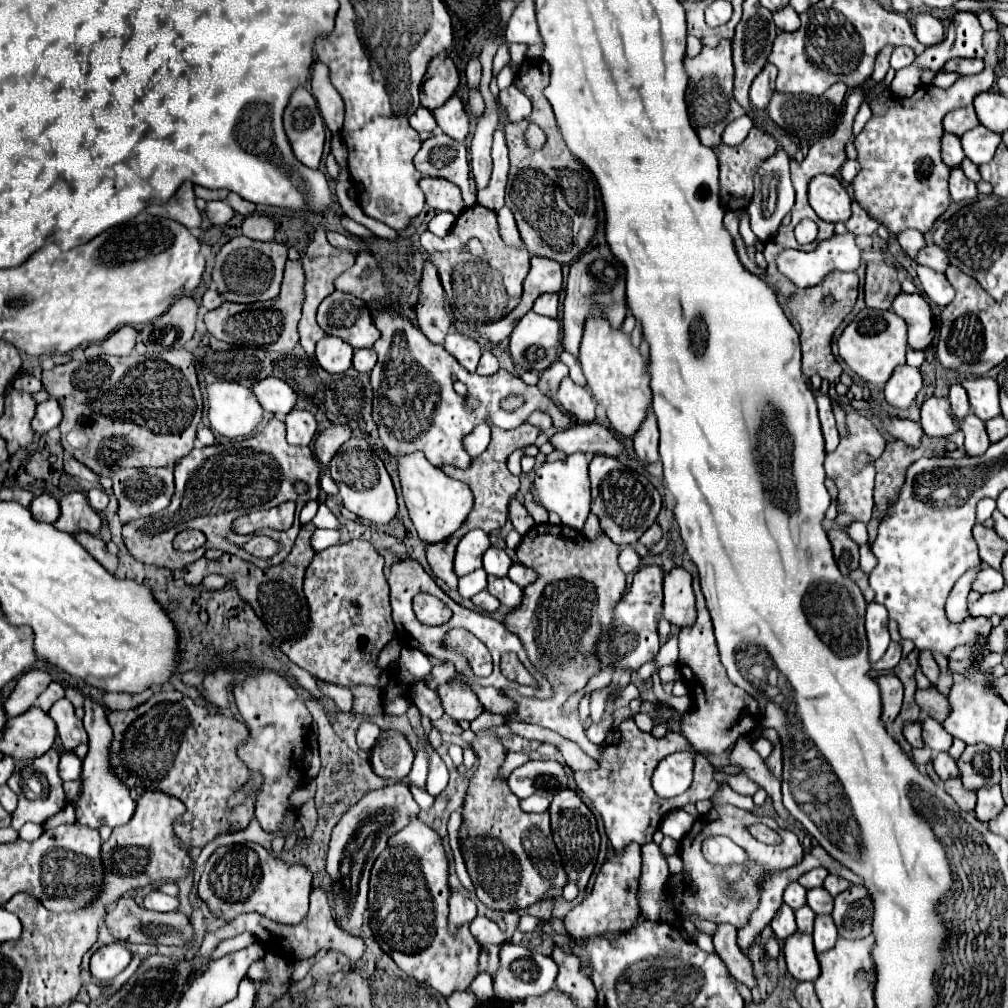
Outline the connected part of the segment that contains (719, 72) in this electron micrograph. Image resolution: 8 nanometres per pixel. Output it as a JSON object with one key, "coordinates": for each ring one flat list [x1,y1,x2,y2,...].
{"coordinates":[[722,40,716,48,702,46,702,52,694,58,684,60,684,68,688,74,688,88,686,88,686,104,690,122,696,128,696,134,704,146,716,146,722,142,724,128,740,118,746,116,746,110,734,100,732,84,734,84,734,66,732,66,732,48,730,40]]}

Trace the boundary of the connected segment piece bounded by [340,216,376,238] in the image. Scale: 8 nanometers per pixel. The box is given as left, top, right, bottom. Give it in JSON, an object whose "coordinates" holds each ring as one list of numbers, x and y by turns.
{"coordinates":[[342,216,340,220,342,220,342,226,344,226,350,234,354,234,354,236,358,236,358,238,376,238,376,236,374,236,366,226,362,226,362,224,350,220,348,216]]}

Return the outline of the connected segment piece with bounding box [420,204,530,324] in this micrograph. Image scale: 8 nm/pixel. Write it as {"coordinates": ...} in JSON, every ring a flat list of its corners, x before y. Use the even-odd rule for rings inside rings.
{"coordinates":[[474,204,458,216,454,228,444,238,434,236,432,232,424,232,420,236,420,244,426,260,430,260,438,270,456,320,468,324,488,324,508,316,518,306,522,296,522,282,530,270,530,254,524,248,510,248,500,240,494,210],[474,236,486,248,482,258,470,258,470,254,462,250,466,240]]}

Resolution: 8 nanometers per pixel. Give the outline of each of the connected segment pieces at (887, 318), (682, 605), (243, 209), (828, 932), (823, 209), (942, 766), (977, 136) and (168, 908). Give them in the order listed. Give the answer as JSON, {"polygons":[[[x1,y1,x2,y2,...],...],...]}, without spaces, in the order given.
{"polygons":[[[870,310,870,318,866,320,854,318,838,338,840,358,864,382,872,382,872,384,884,384,898,364,906,364,906,348,908,348,906,324,892,310,886,312]],[[672,568,664,578,664,610,662,616,684,628,696,620,696,598,692,592,692,576,684,568]],[[228,194,226,202,232,206,232,210,234,210,234,212,238,212,238,214,242,214,242,216,252,214,252,212,254,212,254,208,256,208,252,202,246,202,246,200,238,198,238,194]],[[816,916,814,920,814,948,816,952,830,950,838,940,838,932,832,916]],[[814,176,808,186,810,206,818,214,818,218,826,222,846,222,850,218,850,196,846,188,834,176]],[[938,752,938,754,932,758,932,764,934,764,934,770,936,770,936,774,940,776,940,780,948,780,948,778,958,776,956,760,954,760,948,752]],[[976,126,974,130,968,130,962,138,962,148,964,148,964,154,976,164,986,164,994,158,994,152,998,148,998,144,1002,142,1000,140,1000,134,996,132,990,132,986,130,984,126]],[[152,890,150,894,144,896,144,908,146,910,154,910,154,912,174,912,178,910,178,898,176,896,168,896,160,890]]]}

